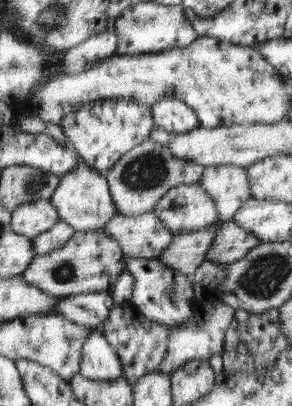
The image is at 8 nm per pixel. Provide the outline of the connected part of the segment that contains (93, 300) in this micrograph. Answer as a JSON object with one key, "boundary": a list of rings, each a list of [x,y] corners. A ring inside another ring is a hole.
{"boundary":[[[111,291],[59,298],[52,312],[75,322],[77,325],[94,329],[114,308]]]}

